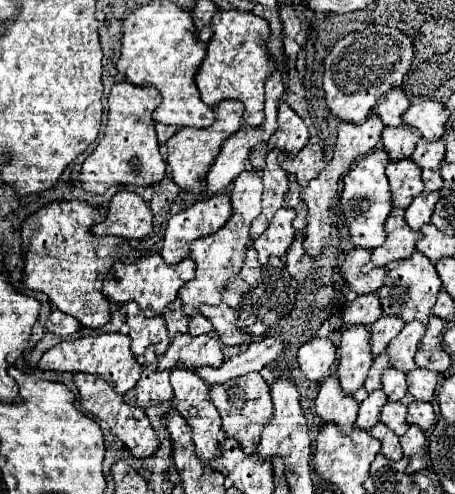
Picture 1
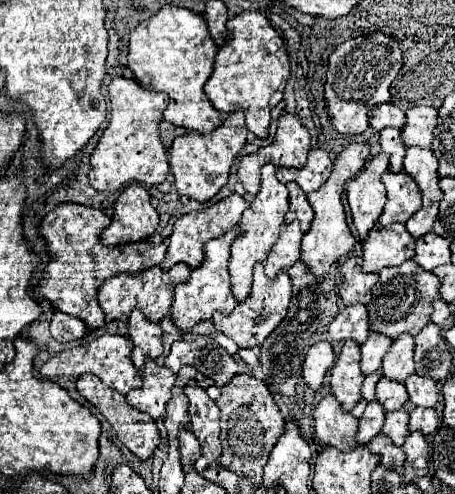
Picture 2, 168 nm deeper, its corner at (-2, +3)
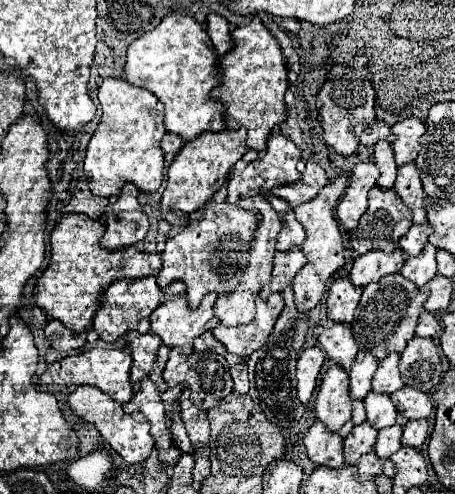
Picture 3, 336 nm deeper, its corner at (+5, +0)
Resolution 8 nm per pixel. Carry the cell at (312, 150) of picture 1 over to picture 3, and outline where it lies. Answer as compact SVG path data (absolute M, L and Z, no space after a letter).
M302 159L298 163L298 171L302 173L302 177L298 181L286 183L286 185L276 185L270 189L272 195L286 199L292 207L300 205L302 201L310 201L328 183L324 169L316 161L304 161Z

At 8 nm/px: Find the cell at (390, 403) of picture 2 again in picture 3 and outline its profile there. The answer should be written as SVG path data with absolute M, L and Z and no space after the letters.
M370 391L364 399L364 405L366 405L366 415L368 415L368 421L372 423L372 427L384 429L394 423L398 411L388 393Z

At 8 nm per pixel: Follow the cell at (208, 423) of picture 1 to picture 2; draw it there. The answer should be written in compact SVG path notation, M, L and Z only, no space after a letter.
M191 380L185 388L185 396L189 398L189 416L191 416L191 430L199 438L203 454L195 462L197 472L201 474L205 468L215 466L221 456L219 444L219 408L215 402L205 394L203 388Z

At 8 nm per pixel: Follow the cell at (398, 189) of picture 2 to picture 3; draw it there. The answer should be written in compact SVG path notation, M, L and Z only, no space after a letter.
M378 185L370 189L368 193L370 205L368 211L360 217L358 229L350 231L350 249L356 253L366 253L372 249L380 251L392 251L398 247L398 239L410 229L412 225L412 211L406 207L406 203L396 195L394 189L380 189Z

